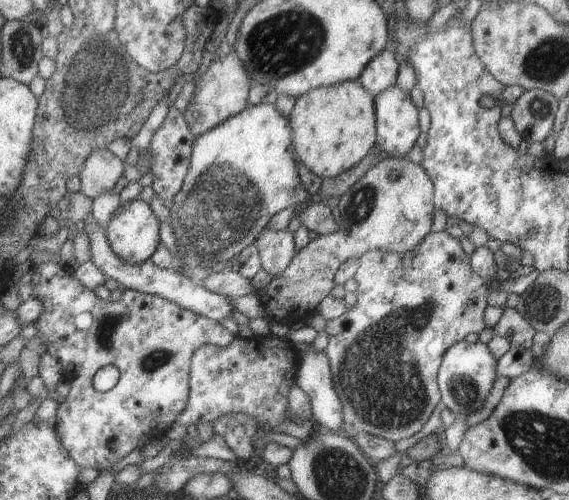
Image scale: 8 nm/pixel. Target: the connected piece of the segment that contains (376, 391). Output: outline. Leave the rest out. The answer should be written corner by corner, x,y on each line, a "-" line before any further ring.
444,229
438,232
428,232
416,247
404,253
387,252
383,249
373,249
365,251
357,259
358,267
354,272
353,278
357,283
357,288
353,293
356,297
354,305
347,309
344,313
336,318
326,321
325,328
323,329
327,335
327,345
323,349
329,361
329,368
331,369
332,387
336,392
338,399
341,403
341,412
343,417
343,425
341,427
342,433
348,437
354,434
365,433
369,436
376,436
387,441
387,444
395,441
400,441
414,433
418,433
422,429
422,425
426,423
430,413
436,403
440,401
439,389
437,386
437,369
439,368
441,357
448,347
452,346
458,340
463,340
468,333
480,333
485,327
483,320
483,311
486,305
486,297
492,289
506,291
508,294
514,291
519,294
534,281
534,278
539,274
539,270
534,270
525,276
512,276
503,281
496,280
496,275
492,278
483,278
477,274
469,264
469,255
460,248
460,241
458,238
450,236

